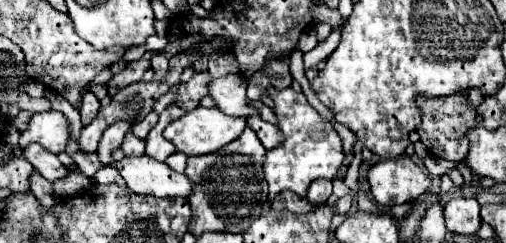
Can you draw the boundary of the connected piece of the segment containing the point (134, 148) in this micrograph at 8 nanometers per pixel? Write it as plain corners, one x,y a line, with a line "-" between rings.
128,131
126,139
122,143
122,149
124,149
126,157
140,157
140,155
144,155
144,141
138,139
132,131

